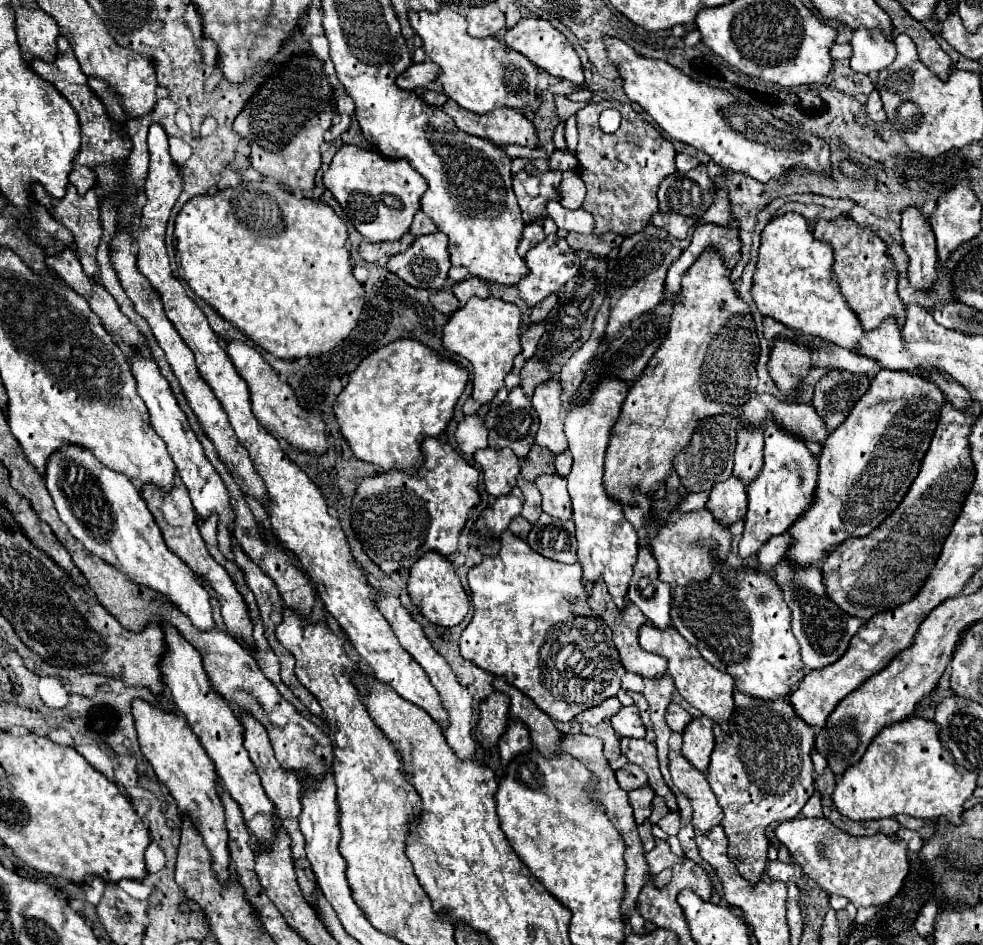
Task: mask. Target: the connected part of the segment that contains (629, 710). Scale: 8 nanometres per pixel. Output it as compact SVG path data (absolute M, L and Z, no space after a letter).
M626 706L626 708L622 708L618 714L614 714L610 718L610 724L616 730L616 734L620 734L620 736L644 738L644 734L646 734L646 728L642 724L638 706Z

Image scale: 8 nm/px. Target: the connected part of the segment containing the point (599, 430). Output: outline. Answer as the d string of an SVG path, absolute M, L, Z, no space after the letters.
M604 380L596 386L586 406L576 406L570 410L564 422L564 432L568 438L568 446L574 458L572 470L566 476L568 492L572 498L572 520L576 524L576 540L578 540L578 560L584 568L582 584L584 588L592 588L598 580L604 580L608 592L616 606L624 610L626 592L636 564L638 552L638 534L632 524L624 518L620 504L616 504L602 488L604 474L604 452L610 440L610 430L618 420L622 402L626 398L628 386L620 380Z

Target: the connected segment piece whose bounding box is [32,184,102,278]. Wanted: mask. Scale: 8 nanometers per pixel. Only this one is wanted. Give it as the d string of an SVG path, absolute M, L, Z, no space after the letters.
M34 184L32 186L32 192L34 192L34 198L40 206L48 208L48 212L52 212L52 216L64 224L72 234L74 234L74 240L76 240L76 254L82 262L82 268L88 276L96 276L98 274L98 264L96 264L96 248L98 248L98 242L100 242L100 236L102 236L102 226L100 226L100 214L98 214L98 194L94 188L90 188L90 192L86 192L84 196L78 196L76 188L70 184L66 188L66 196L56 200L54 196L50 196L46 192L44 186L40 184Z

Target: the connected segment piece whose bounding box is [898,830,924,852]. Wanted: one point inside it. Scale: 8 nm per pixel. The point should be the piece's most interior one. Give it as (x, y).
(912, 839)

